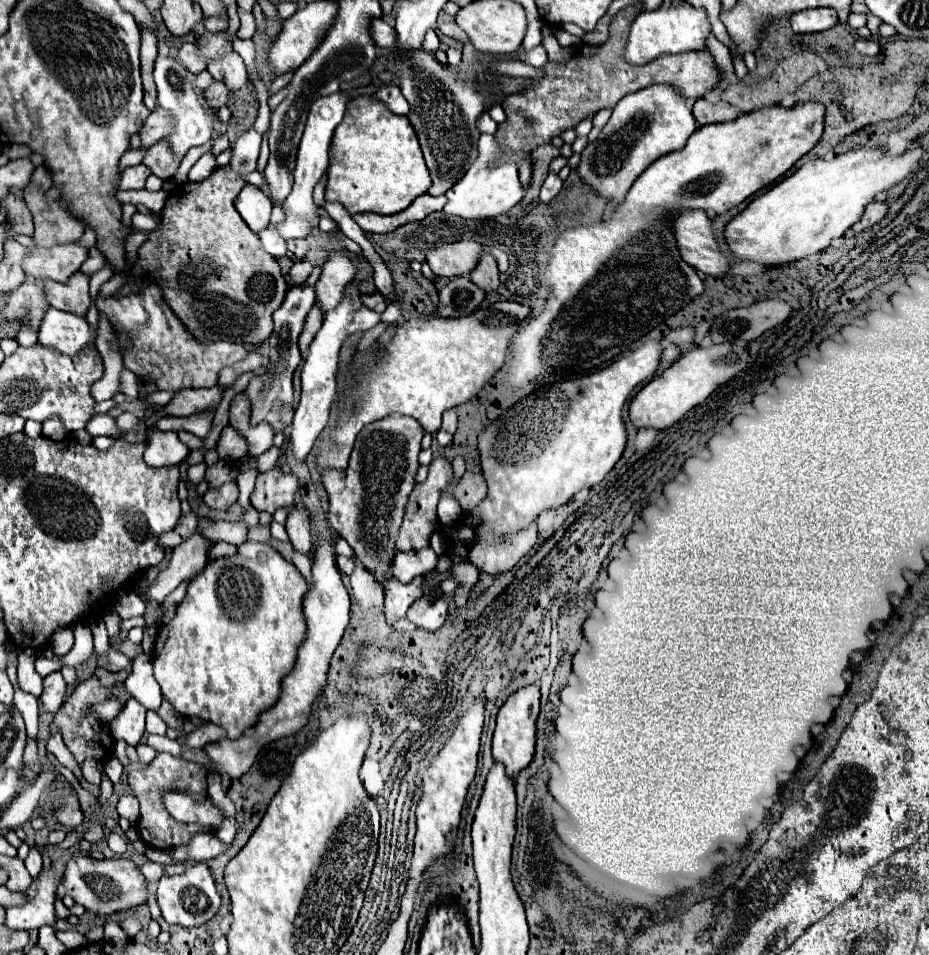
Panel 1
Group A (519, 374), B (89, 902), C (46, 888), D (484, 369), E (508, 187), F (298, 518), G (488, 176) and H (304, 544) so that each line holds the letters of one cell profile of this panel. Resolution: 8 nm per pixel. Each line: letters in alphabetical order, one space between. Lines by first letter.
A
B
C
D
E G
F H

